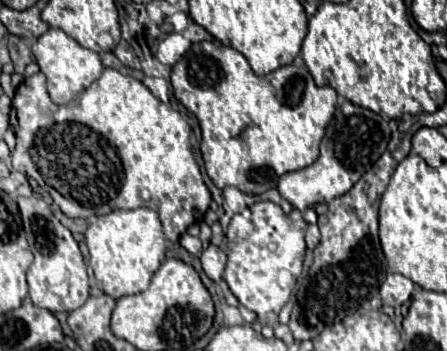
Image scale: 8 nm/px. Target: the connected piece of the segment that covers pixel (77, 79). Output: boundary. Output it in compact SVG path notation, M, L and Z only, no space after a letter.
M48 29L42 37L38 37L36 45L32 47L32 53L36 57L36 63L40 65L40 71L46 75L48 95L58 105L64 105L74 97L78 97L86 87L98 81L104 71L98 53L82 47L72 37L68 37L62 29Z

